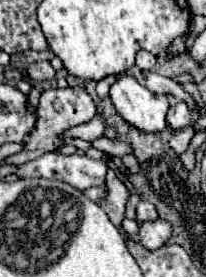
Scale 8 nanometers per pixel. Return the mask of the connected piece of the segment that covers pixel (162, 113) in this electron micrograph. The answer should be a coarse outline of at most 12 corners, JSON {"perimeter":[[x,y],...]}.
{"perimeter":[[133,77],[111,85],[117,113],[133,127],[167,129],[167,95]]}

